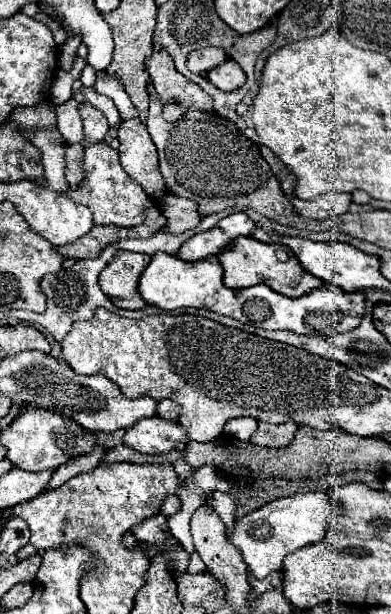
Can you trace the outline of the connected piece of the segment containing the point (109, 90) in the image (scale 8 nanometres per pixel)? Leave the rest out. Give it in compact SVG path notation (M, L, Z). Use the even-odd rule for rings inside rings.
M100 72L100 74L98 74L98 82L96 82L94 88L96 88L100 94L110 96L110 98L114 100L116 108L120 110L122 120L128 120L128 106L132 106L132 102L130 102L130 98L128 98L128 94L122 90L120 80L108 76L106 72ZM120 106L122 106L122 108L120 108Z

